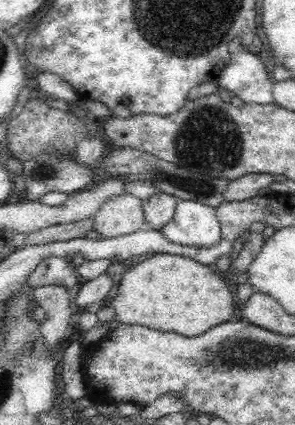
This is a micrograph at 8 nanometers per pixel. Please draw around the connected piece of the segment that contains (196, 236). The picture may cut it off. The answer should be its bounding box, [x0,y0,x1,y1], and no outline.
[161,199,220,247]

